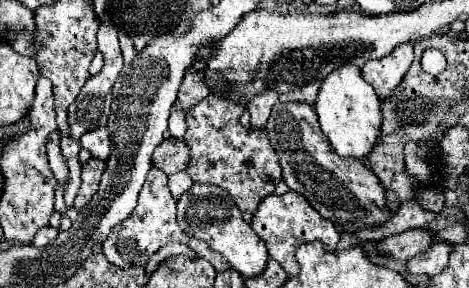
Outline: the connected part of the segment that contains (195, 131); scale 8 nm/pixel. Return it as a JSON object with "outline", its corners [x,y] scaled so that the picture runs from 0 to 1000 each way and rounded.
{"outline":[[[443,333],[426,347],[397,396],[401,451],[392,465],[392,493],[405,514],[405,569],[401,604],[414,632],[426,639],[461,639],[478,653],[503,701],[516,736],[542,736],[559,688],[584,667],[588,639],[601,625],[597,569],[584,514],[563,451],[529,458],[512,431],[512,396],[520,389],[525,354],[495,354],[473,333]]]}

